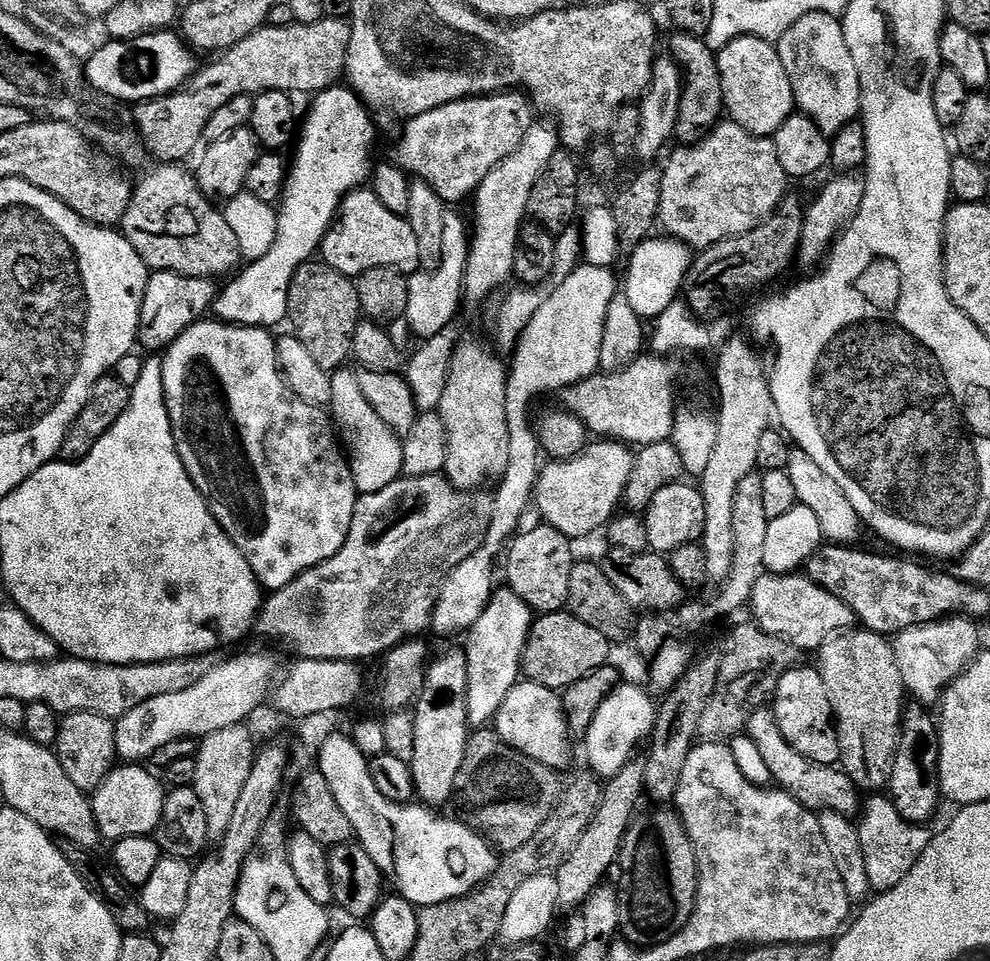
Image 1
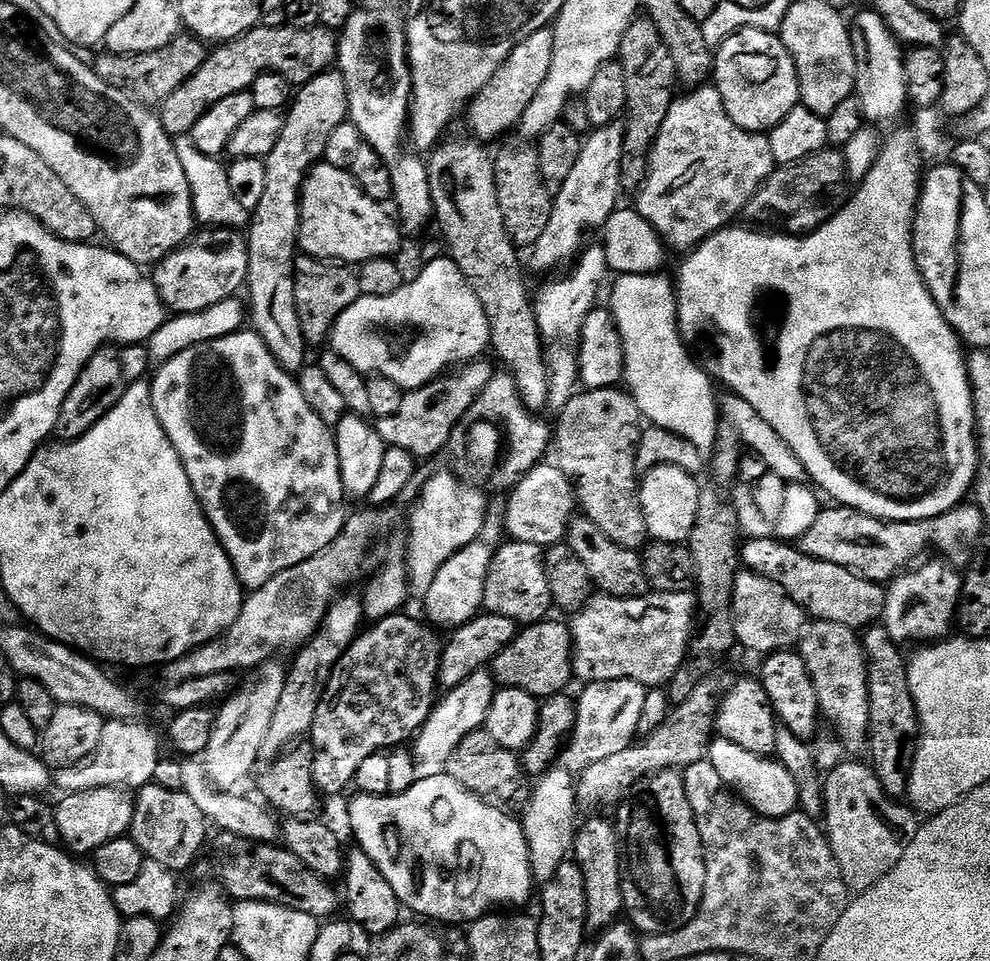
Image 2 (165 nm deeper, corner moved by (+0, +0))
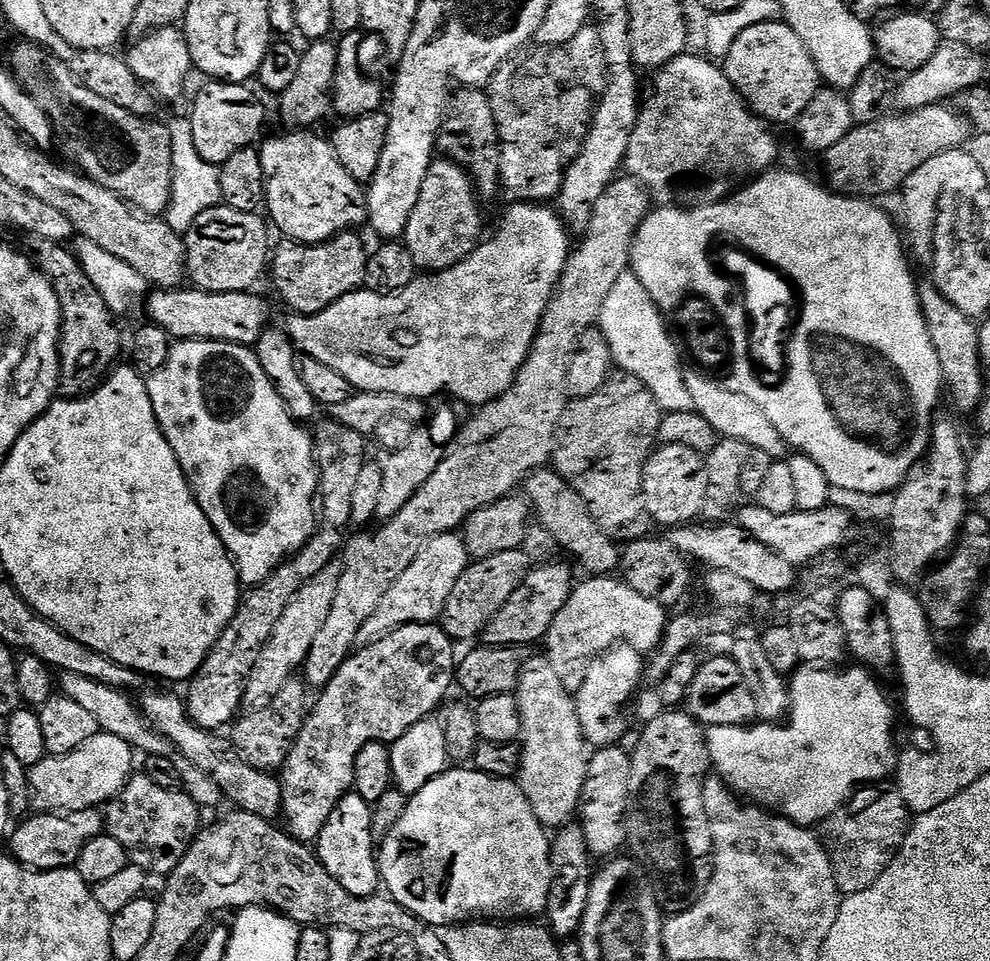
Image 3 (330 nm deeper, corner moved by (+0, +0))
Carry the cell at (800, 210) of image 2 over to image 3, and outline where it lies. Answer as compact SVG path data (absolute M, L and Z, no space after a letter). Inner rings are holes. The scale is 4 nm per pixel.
M935 104L897 115L897 120L884 114L869 124L855 125L842 142L823 153L824 168L832 179L831 191L856 198L880 198L876 196L899 193L904 181L918 170L918 166L926 166L930 158L943 152L964 148L970 139L969 121L959 111L949 108Z

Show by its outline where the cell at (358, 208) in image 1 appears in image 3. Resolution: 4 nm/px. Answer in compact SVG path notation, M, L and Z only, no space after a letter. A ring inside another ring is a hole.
M288 130L285 131L285 133L285 136L272 136L268 141L265 139L258 148L260 161L262 162L262 178L264 179L264 204L266 205L266 209L268 208L269 217L267 216L267 219L271 221L274 228L274 223L276 223L277 230L284 235L284 238L298 244L325 244L327 240L333 240L334 237L340 236L344 232L359 229L359 224L361 223L363 225L368 219L368 201L366 199L366 192L357 180L350 178L350 174L346 174L346 170L338 162L338 158L334 154L331 143L329 143L325 137L323 140L322 137L315 136L315 131L312 130Z

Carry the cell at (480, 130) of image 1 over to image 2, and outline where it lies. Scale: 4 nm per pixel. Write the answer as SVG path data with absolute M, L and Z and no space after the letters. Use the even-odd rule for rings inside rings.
M551 27L530 34L502 62L502 66L486 82L486 86L472 100L466 109L468 124L472 127L471 135L481 142L489 142L495 136L508 132L519 125L522 114L526 114L526 106L534 102L534 94L538 94L538 86L546 82L546 74L550 70L550 62L554 58L554 34Z

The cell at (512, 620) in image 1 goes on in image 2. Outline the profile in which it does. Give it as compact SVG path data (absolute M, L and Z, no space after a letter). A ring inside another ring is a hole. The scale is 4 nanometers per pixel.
M484 668L475 672L471 678L460 683L458 687L449 689L437 701L427 722L414 738L412 752L417 761L434 762L440 765L447 763L466 735L479 731L483 727L497 691L495 677Z

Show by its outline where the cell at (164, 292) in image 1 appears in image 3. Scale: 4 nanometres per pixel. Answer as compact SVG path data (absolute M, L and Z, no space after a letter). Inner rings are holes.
M217 206L198 214L196 221L190 226L188 232L183 233L184 267L187 279L192 279L191 287L201 292L217 292L230 294L231 292L252 292L255 284L259 282L260 275L265 275L266 265L270 260L270 247L268 248L269 225L263 219L259 220L256 212L243 212Z

